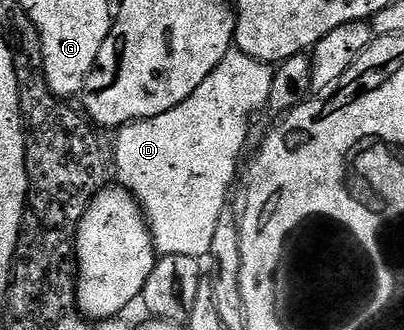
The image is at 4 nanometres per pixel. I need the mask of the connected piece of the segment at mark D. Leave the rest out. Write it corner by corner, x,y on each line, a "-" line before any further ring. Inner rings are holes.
233,50
224,55
206,82
202,82
202,86
198,86
198,90
194,90
186,102
174,106
174,110
166,110
166,114
133,120
115,133
119,183
139,202
152,232
152,245
160,256
208,256
218,218
229,207
228,191
236,180
236,167
240,164
240,155
248,140
252,115
267,109
270,82
274,82
273,65
250,58
245,52

